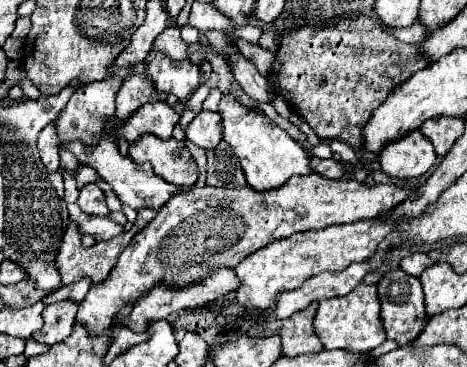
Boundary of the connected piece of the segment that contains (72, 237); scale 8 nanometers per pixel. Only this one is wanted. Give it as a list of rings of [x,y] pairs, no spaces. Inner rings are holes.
[[[139,209],[137,221],[135,221],[135,225],[133,225],[131,231],[121,233],[121,235],[109,239],[109,241],[99,241],[95,247],[89,247],[89,249],[85,249],[85,247],[81,245],[81,237],[83,237],[83,235],[81,235],[81,233],[77,231],[77,227],[71,223],[71,225],[67,227],[67,231],[63,233],[63,243],[59,245],[59,251],[57,251],[57,255],[55,255],[55,269],[61,273],[63,285],[71,285],[71,283],[75,283],[75,281],[79,281],[79,279],[83,279],[83,277],[89,277],[89,279],[91,279],[91,285],[103,283],[103,281],[107,279],[107,275],[111,273],[111,269],[115,267],[115,263],[117,263],[119,255],[123,253],[123,249],[131,243],[131,239],[133,239],[139,231],[143,231],[143,227],[147,227],[147,223],[151,223],[151,219],[155,219],[155,209]]]

